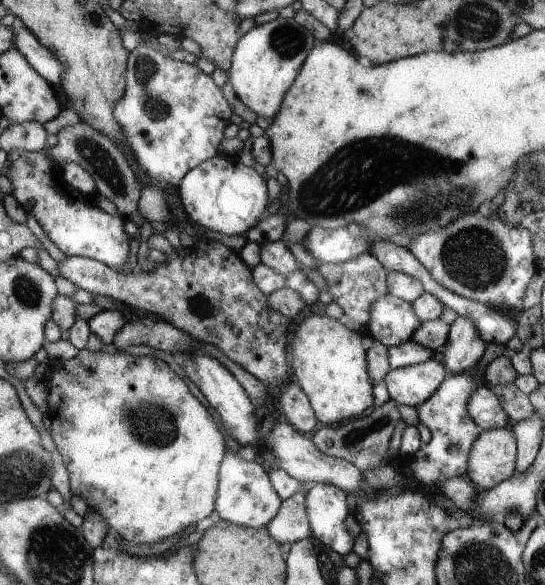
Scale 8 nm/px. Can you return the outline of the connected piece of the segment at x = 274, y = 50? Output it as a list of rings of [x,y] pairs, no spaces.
[[[294,17],[276,19],[254,25],[240,36],[228,70],[228,80],[238,98],[257,116],[274,118],[282,110],[287,90],[299,76],[303,62],[316,44],[315,35],[303,27]]]

